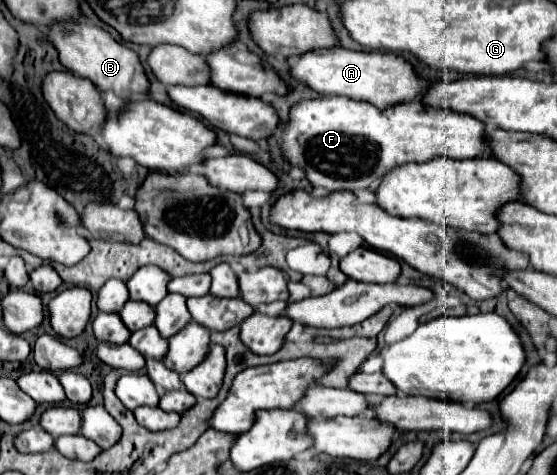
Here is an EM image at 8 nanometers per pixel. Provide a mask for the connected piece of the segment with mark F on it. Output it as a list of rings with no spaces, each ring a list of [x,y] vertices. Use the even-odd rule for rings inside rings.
[[[321,97],[293,105],[283,135],[283,153],[293,167],[305,171],[313,187],[327,191],[367,189],[391,169],[405,163],[427,163],[435,157],[491,157],[485,125],[467,113],[431,107],[423,101],[377,109],[349,97]]]

